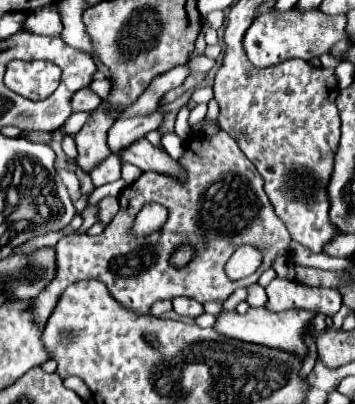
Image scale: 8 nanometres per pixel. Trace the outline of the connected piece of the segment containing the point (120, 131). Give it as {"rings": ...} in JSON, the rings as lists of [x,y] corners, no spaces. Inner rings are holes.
{"rings":[[[153,112],[151,116],[135,116],[135,118],[117,120],[111,126],[109,136],[107,136],[107,146],[109,146],[111,154],[119,158],[119,150],[123,150],[123,146],[131,146],[131,142],[137,142],[147,132],[157,130],[161,120],[163,120],[163,116],[159,112]]]}

